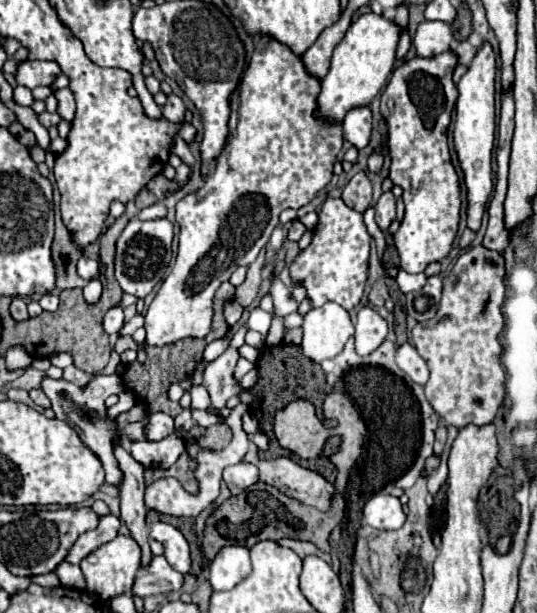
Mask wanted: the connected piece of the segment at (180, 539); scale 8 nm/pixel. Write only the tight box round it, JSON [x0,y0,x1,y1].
[149,522,191,574]

